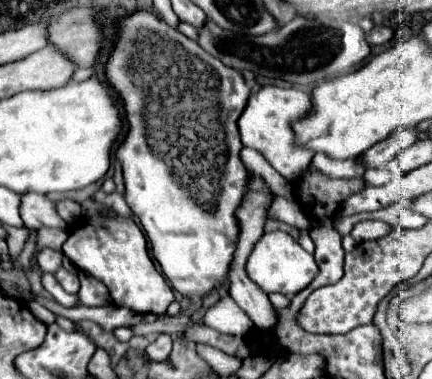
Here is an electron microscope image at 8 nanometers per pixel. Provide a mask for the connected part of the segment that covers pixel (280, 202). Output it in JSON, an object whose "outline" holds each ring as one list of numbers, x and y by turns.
{"outline":[[273,196,271,206,267,208,267,218,291,224,291,226,295,226,299,230,309,228,309,220,307,220,305,212,299,208,299,204,293,202,293,200,287,200,283,196]]}

